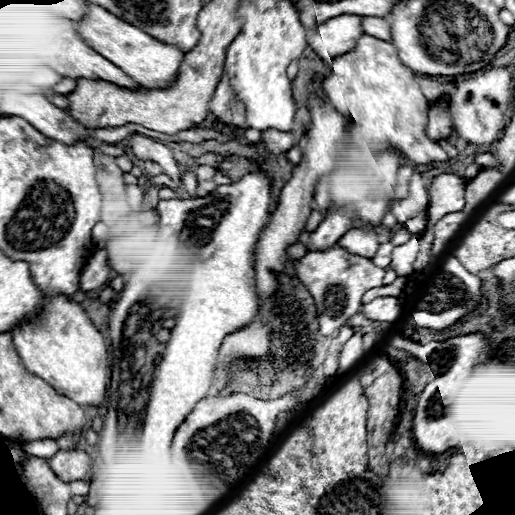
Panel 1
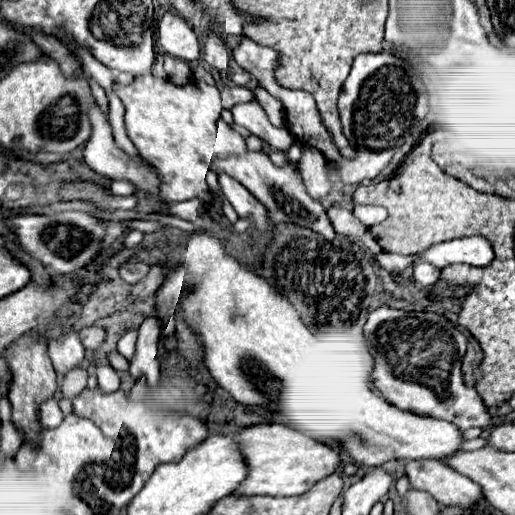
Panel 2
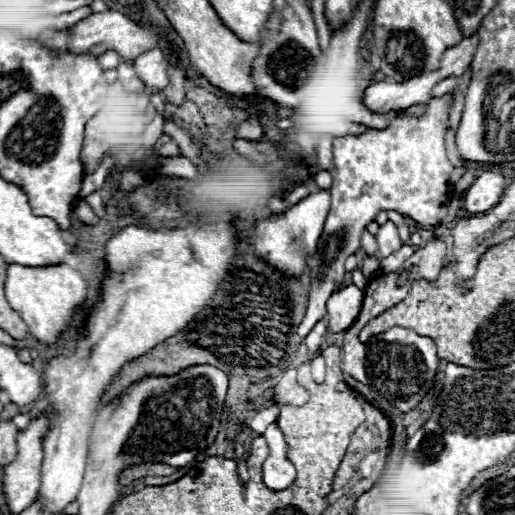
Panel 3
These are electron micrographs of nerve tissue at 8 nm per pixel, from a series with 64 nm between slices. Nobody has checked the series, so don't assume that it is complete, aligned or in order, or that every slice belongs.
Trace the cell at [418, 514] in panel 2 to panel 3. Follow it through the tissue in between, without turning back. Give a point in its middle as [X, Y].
[2, 448]

